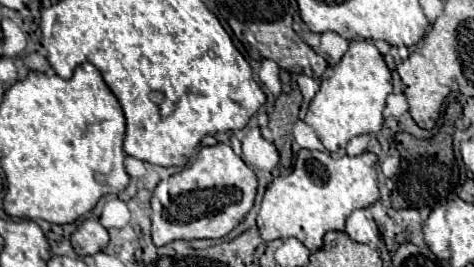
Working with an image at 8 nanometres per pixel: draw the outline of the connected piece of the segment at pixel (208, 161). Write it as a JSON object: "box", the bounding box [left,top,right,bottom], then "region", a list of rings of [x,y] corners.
{"box":[151,143,257,247],"region":[[[225,143],[203,147],[193,165],[169,177],[171,207],[161,219],[151,219],[151,237],[157,247],[177,239],[221,239],[249,213],[257,195],[257,175]]]}

